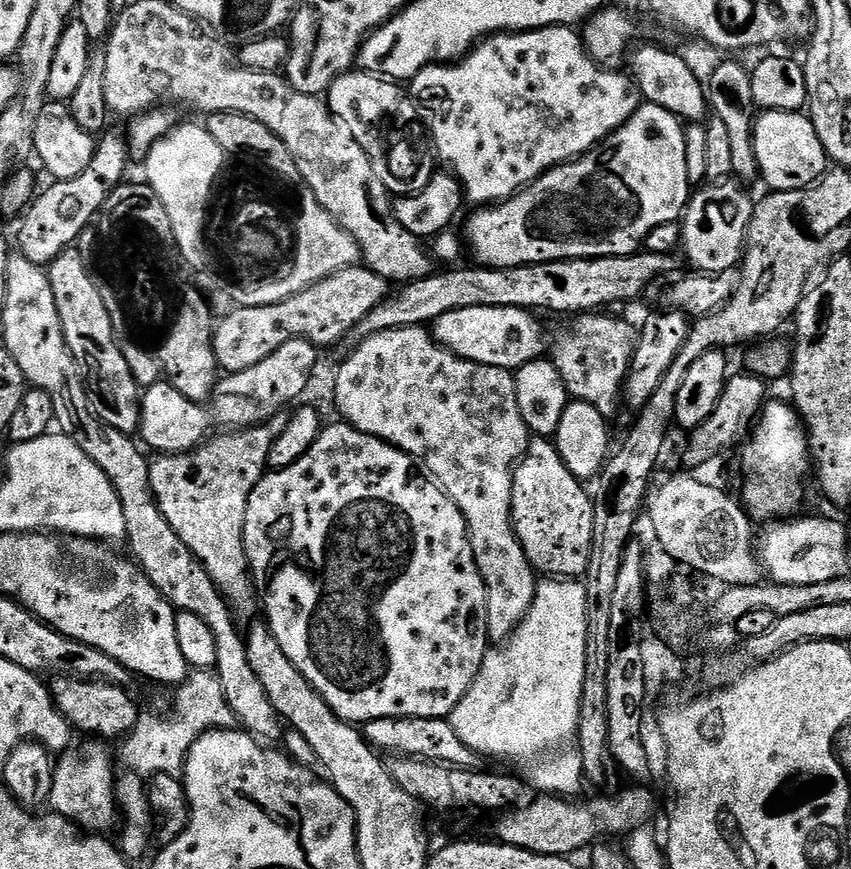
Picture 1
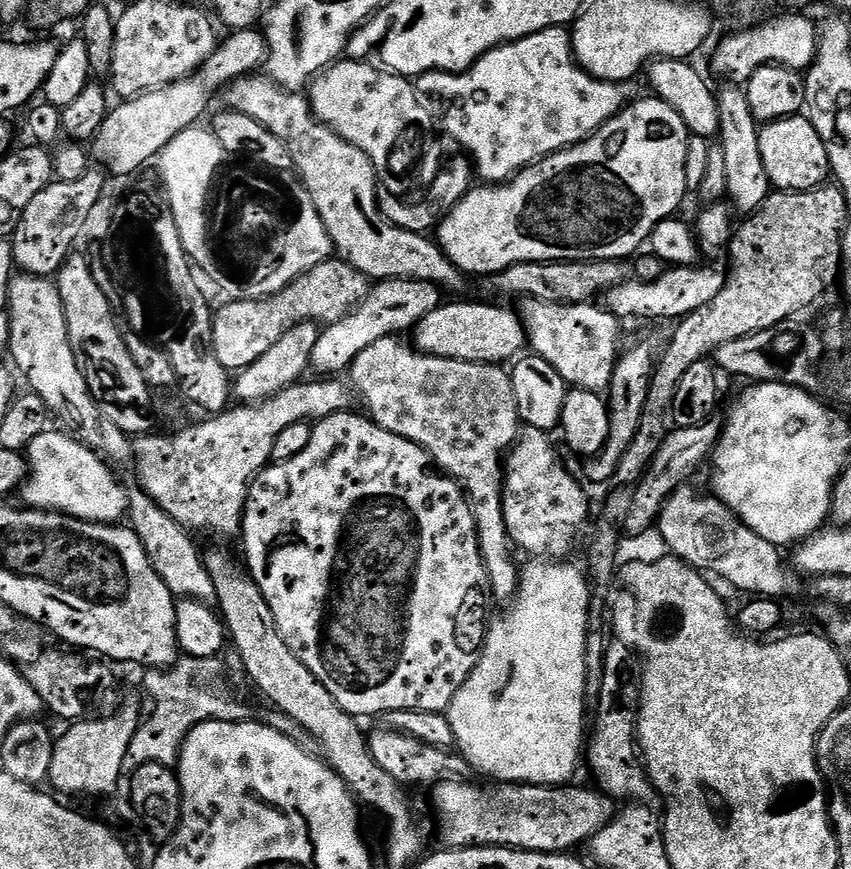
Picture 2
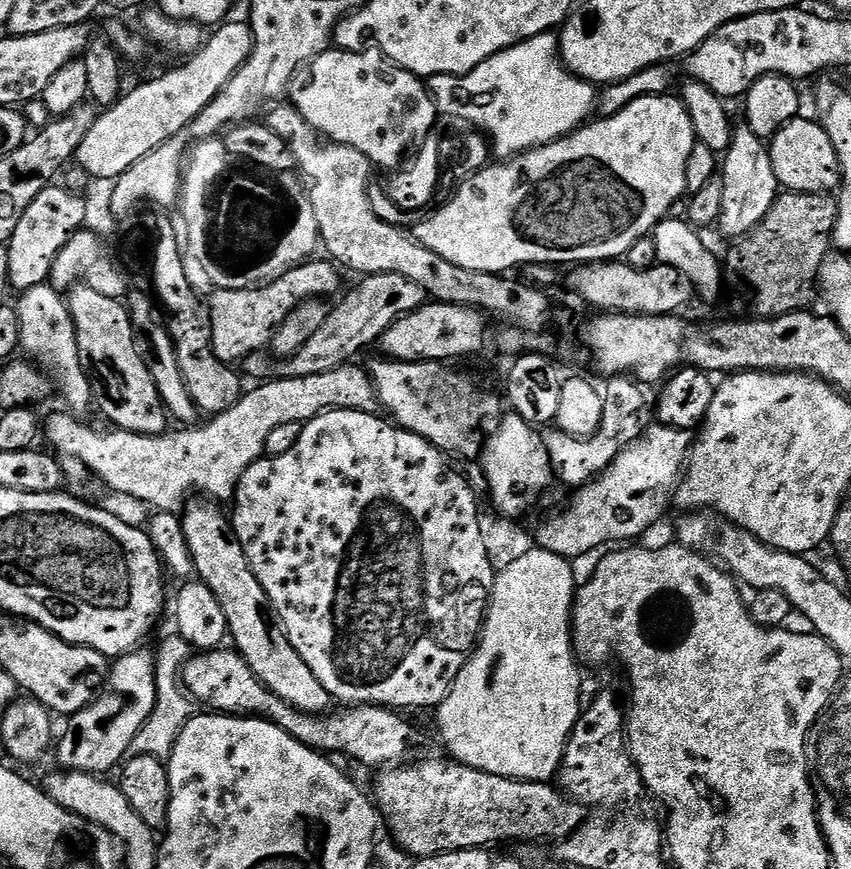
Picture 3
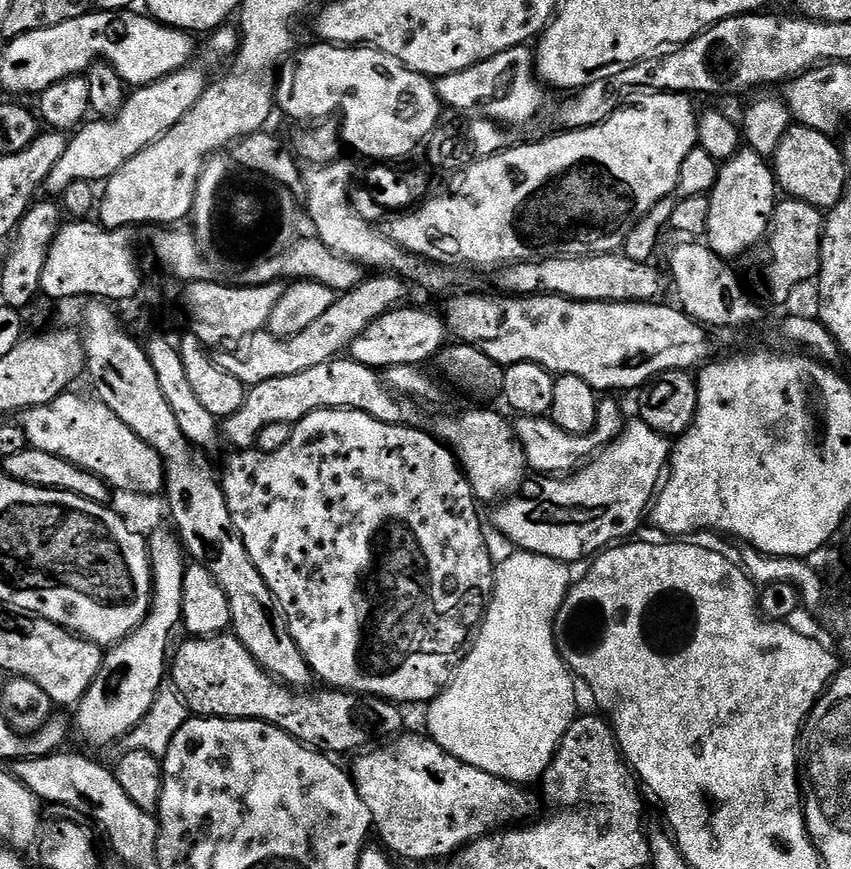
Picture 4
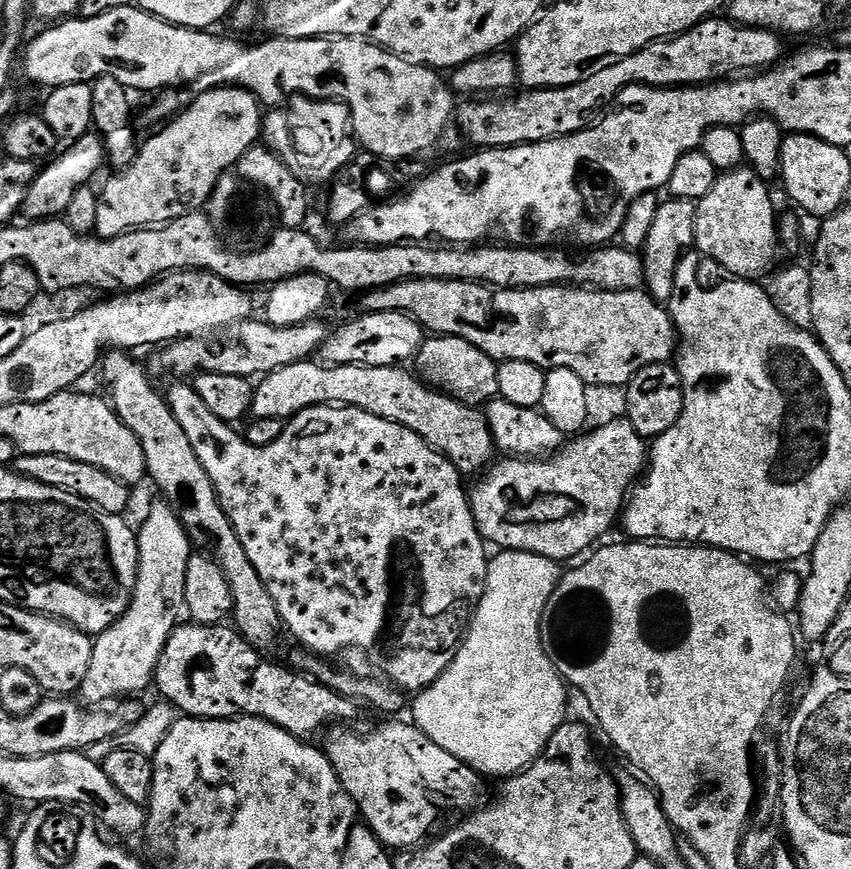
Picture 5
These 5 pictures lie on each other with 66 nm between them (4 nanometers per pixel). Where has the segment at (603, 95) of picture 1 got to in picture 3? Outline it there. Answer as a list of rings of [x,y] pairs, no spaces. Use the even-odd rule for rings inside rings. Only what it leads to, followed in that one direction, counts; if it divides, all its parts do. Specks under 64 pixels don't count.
[[[555,31],[543,32],[529,40],[515,44],[513,48],[494,54],[464,76],[434,76],[430,80],[432,99],[441,113],[465,120],[473,129],[479,130],[490,141],[491,155],[501,161],[551,144],[562,136],[569,136],[581,127],[597,111],[598,88],[568,71],[560,59],[560,41]]]

